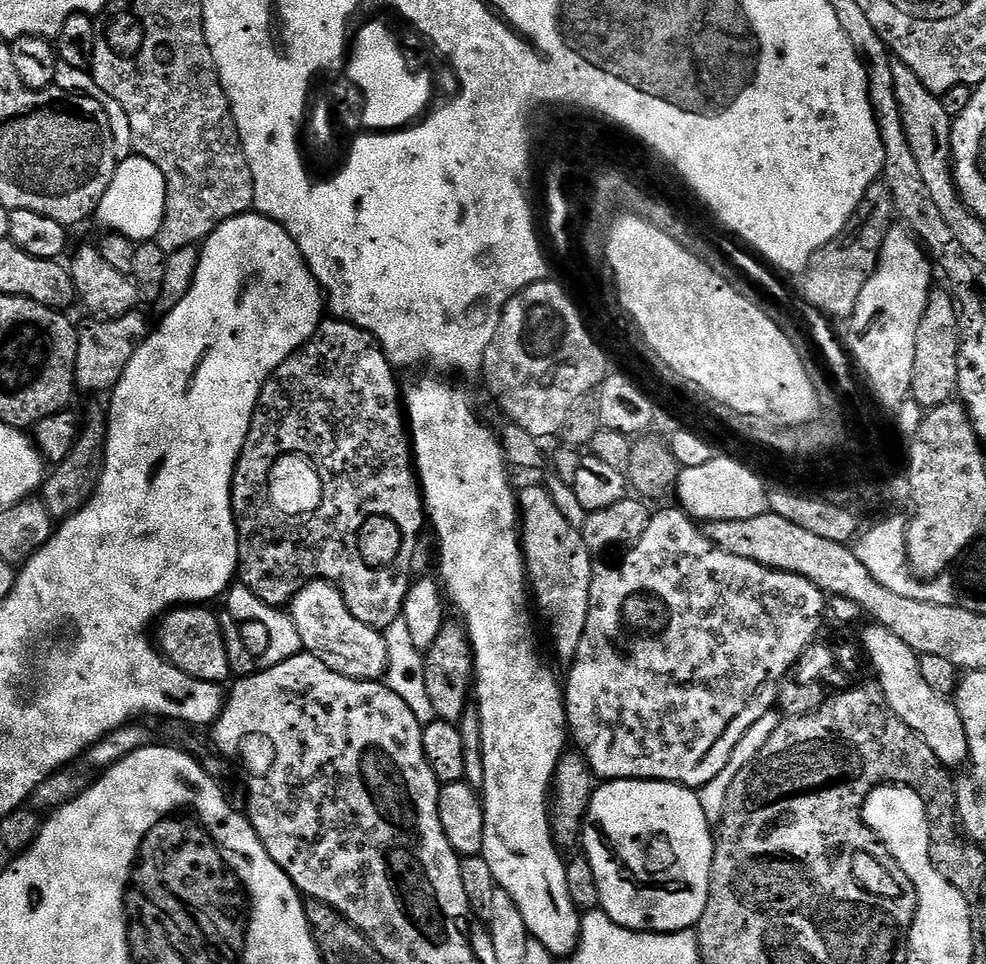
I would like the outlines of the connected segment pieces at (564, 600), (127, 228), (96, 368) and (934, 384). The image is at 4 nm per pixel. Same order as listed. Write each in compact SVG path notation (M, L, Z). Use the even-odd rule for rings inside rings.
M532 484L529 488L519 489L518 511L526 580L535 607L536 604L540 607L540 616L548 623L552 648L564 666L568 666L576 656L578 642L582 642L586 630L594 554L585 546L580 529L566 522L547 487Z
M128 154L117 163L114 178L106 194L102 194L102 202L96 207L94 216L109 233L123 236L125 240L152 242L159 237L167 197L162 172L146 158Z
M137 310L127 312L124 316L111 318L92 318L89 324L80 324L76 338L76 382L75 387L88 394L104 394L115 388L122 378L130 358L138 350L138 346L147 338L150 323ZM104 392L104 393L100 393Z
M947 290L933 291L918 326L918 340L914 346L914 374L911 399L917 400L924 410L949 403L956 393L956 351L959 338L956 333L956 314L952 296Z

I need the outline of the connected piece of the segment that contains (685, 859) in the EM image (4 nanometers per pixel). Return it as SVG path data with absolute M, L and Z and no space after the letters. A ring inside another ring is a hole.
M610 780L601 783L592 794L588 807L588 815L584 817L582 833L582 852L587 856L590 866L594 866L594 878L598 878L598 894L600 908L615 924L628 928L632 932L687 932L695 929L702 918L702 910L706 910L706 898L710 890L710 874L714 858L714 828L708 823L702 812L702 804L697 793L680 784L668 784L665 780Z

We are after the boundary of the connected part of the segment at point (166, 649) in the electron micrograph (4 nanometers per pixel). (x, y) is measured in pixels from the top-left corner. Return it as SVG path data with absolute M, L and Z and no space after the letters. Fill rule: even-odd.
M177 606L164 613L159 621L160 640L158 636L158 647L178 670L190 674L190 678L198 678L202 682L223 685L224 679L232 676L230 661L226 659L226 642L222 634L220 616L212 613L208 606Z

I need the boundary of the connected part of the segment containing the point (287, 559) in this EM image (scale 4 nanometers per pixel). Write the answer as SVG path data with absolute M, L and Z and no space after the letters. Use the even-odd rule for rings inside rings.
M328 318L321 323L320 327L316 329L314 335L310 340L307 340L300 349L296 351L293 356L287 356L283 362L281 362L275 370L272 372L272 377L264 383L264 388L260 391L260 397L256 403L256 409L252 415L252 421L250 422L250 430L246 434L244 439L244 445L240 451L240 456L236 460L236 469L232 475L232 517L236 523L236 533L238 534L238 550L240 551L240 567L238 569L238 580L239 583L245 584L252 593L258 597L262 602L273 606L284 606L299 594L306 585L312 580L326 580L328 583L333 584L336 589L342 594L342 598L346 602L346 606L350 610L350 614L354 614L354 618L358 618L358 622L366 622L366 626L377 630L385 630L392 623L401 619L404 610L404 599L408 593L409 588L412 587L412 581L414 579L414 573L412 573L412 559L416 556L416 539L420 536L420 531L425 531L426 528L426 513L424 510L424 502L422 499L422 493L418 487L417 481L414 479L414 468L410 463L410 448L406 443L406 424L402 419L402 392L401 389L396 389L396 376L397 373L394 371L392 364L388 360L388 355L384 353L383 348L377 340L373 338L366 330L362 330L358 326L349 324L347 320L341 320L339 318ZM284 460L306 460L306 473L305 475L310 478L318 478L318 484L320 484L320 494L310 494L310 496L318 496L318 502L314 502L314 506L310 506L305 503L302 511L297 512L286 512L282 510L282 506L274 506L274 498L276 494L272 489L272 480L268 476L274 476L276 478L284 478Z

